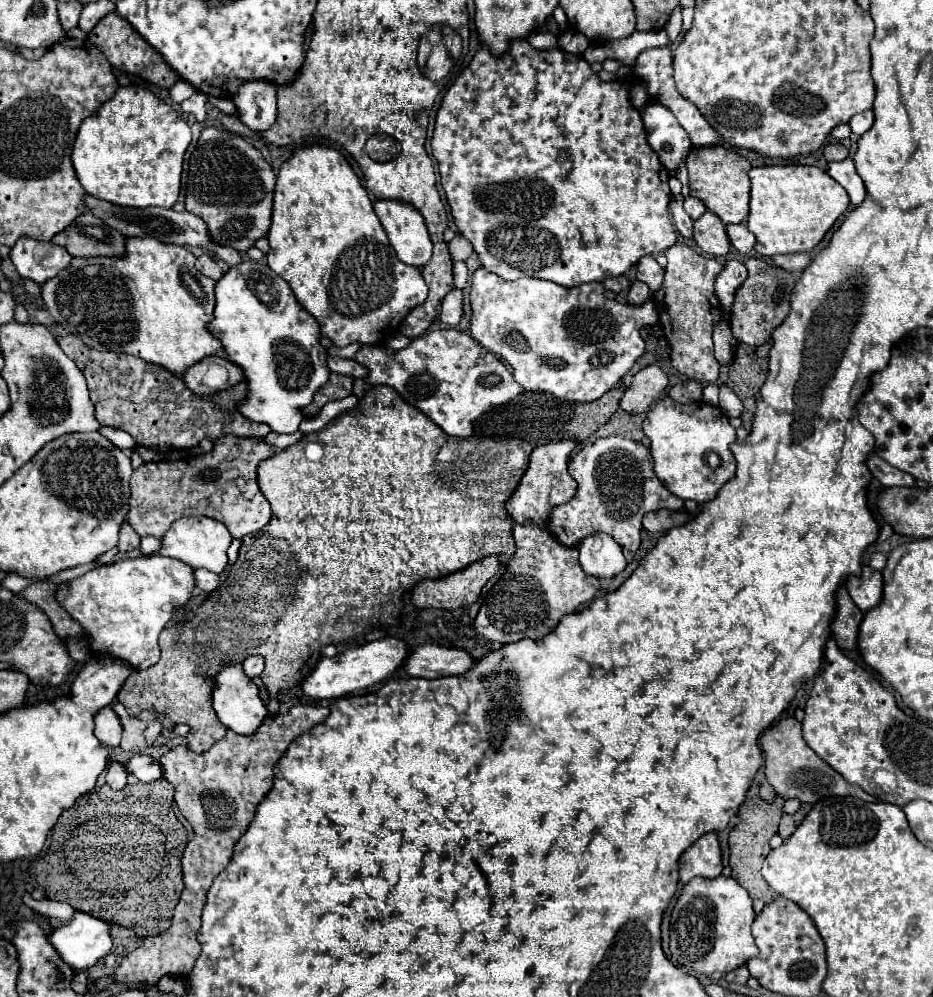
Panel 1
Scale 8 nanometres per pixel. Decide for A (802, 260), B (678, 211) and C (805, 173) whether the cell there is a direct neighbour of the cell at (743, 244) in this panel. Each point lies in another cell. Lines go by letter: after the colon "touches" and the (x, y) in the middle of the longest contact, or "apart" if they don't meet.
A: apart
B: apart
C: touches (753, 235)

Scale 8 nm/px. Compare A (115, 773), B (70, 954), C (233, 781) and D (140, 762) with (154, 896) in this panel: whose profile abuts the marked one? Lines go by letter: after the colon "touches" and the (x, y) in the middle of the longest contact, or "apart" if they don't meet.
A: touches (118, 789)
B: touches (93, 915)
C: touches (179, 897)
D: touches (144, 781)

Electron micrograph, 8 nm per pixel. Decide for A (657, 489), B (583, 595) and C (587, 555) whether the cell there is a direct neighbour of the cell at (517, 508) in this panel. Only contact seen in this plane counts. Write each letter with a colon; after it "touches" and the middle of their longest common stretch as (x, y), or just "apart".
A: touches (571, 498)
B: touches (533, 523)
C: apart

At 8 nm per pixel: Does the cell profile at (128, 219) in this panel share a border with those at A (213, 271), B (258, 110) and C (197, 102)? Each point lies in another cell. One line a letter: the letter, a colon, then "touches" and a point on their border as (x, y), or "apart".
A: touches (211, 254)
B: apart
C: apart

